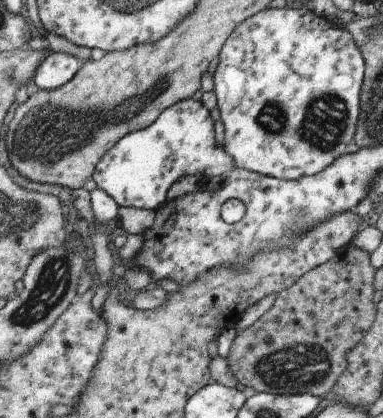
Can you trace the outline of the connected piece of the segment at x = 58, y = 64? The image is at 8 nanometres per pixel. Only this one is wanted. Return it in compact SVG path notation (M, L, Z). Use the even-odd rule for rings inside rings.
M49 52L35 73L33 86L54 91L65 86L83 68L84 61L66 53Z

